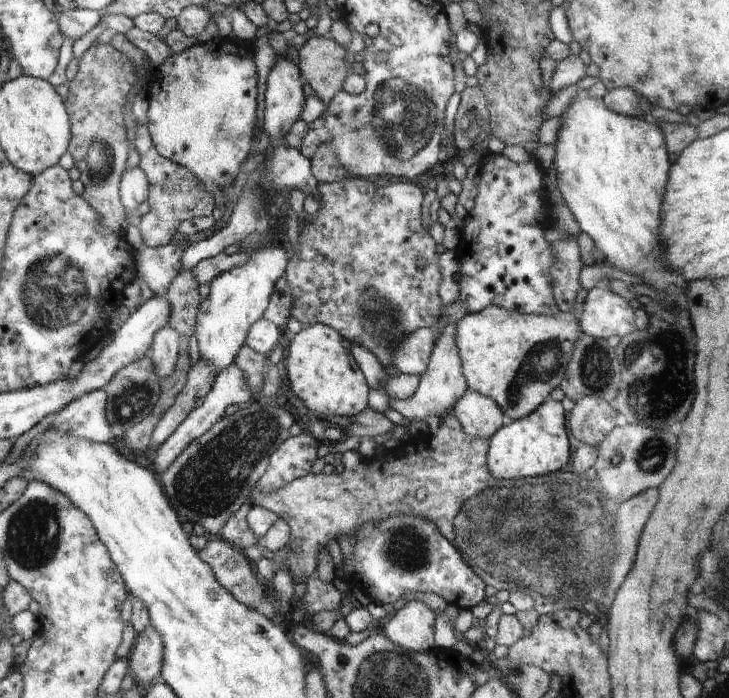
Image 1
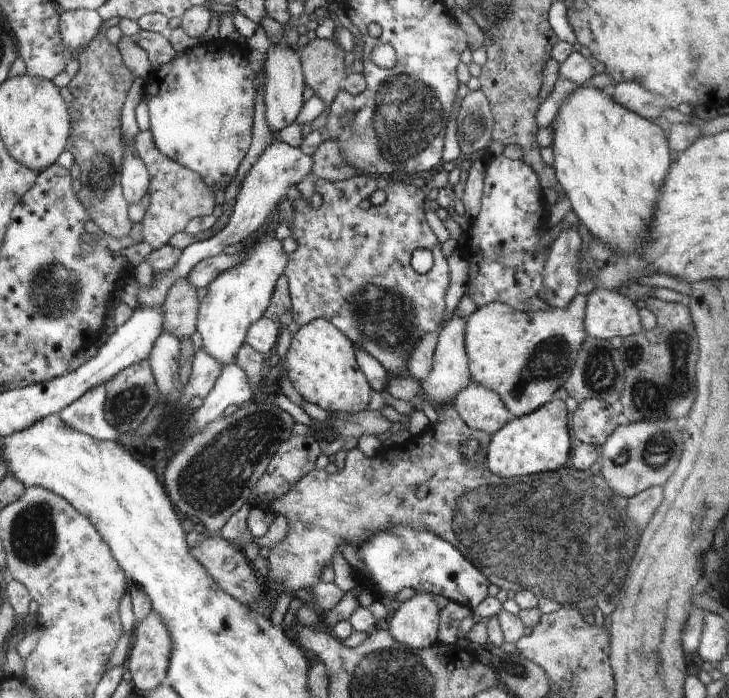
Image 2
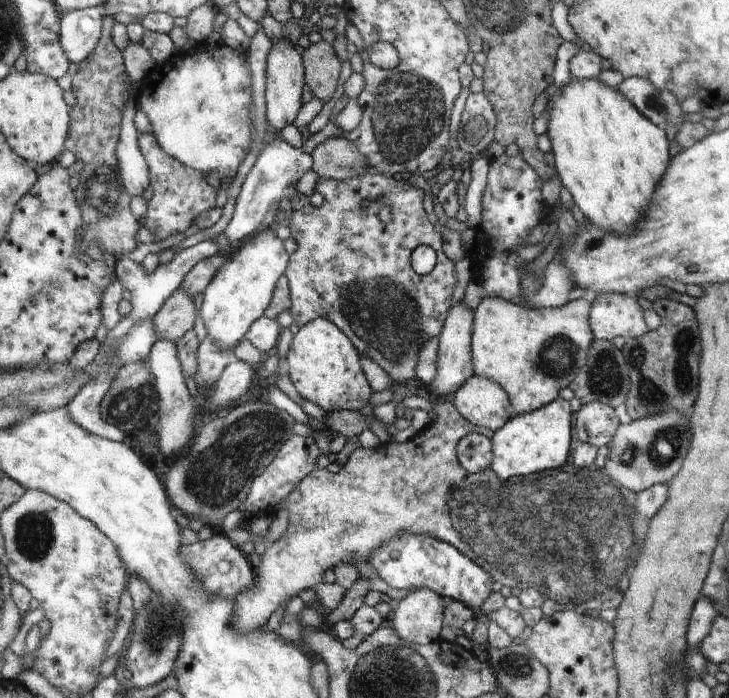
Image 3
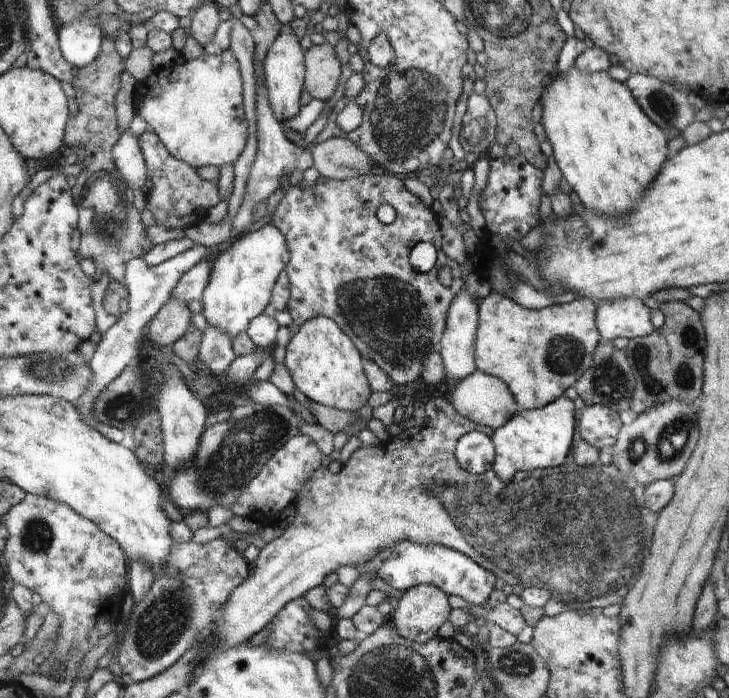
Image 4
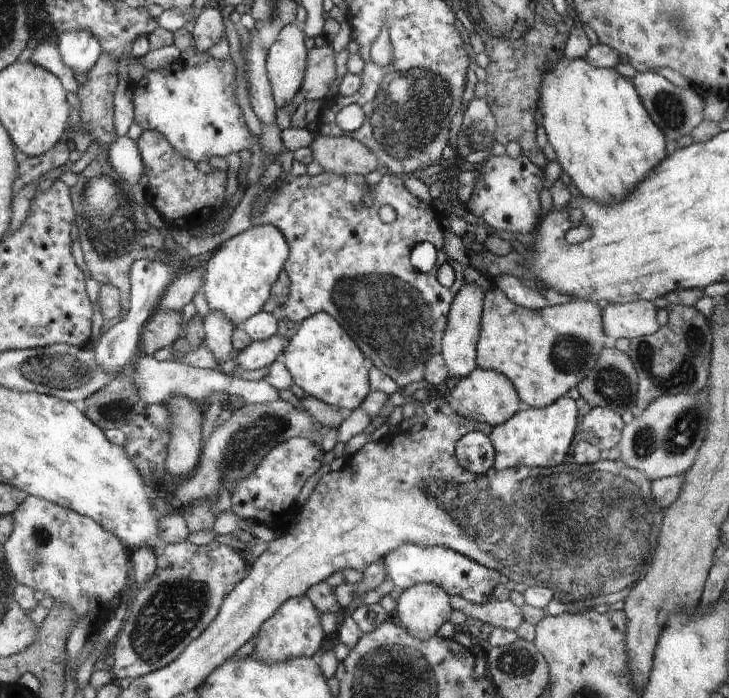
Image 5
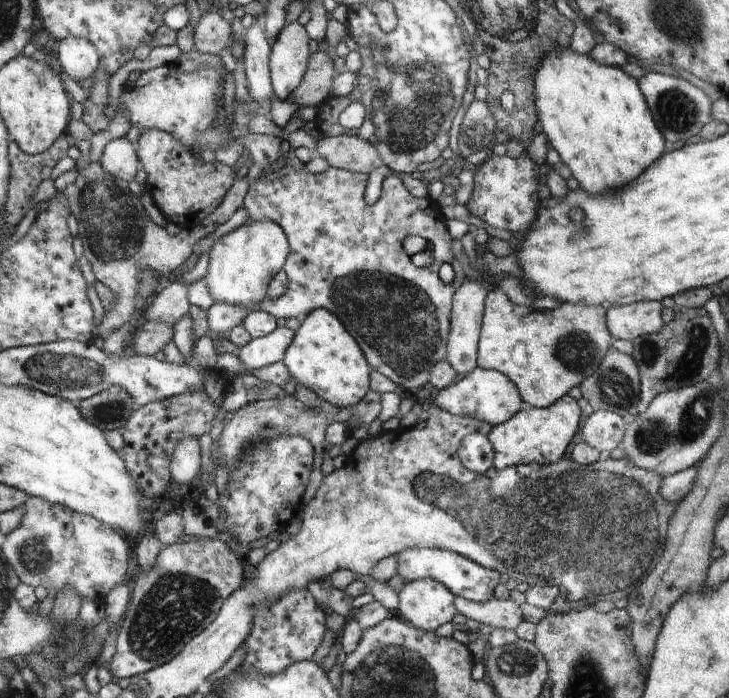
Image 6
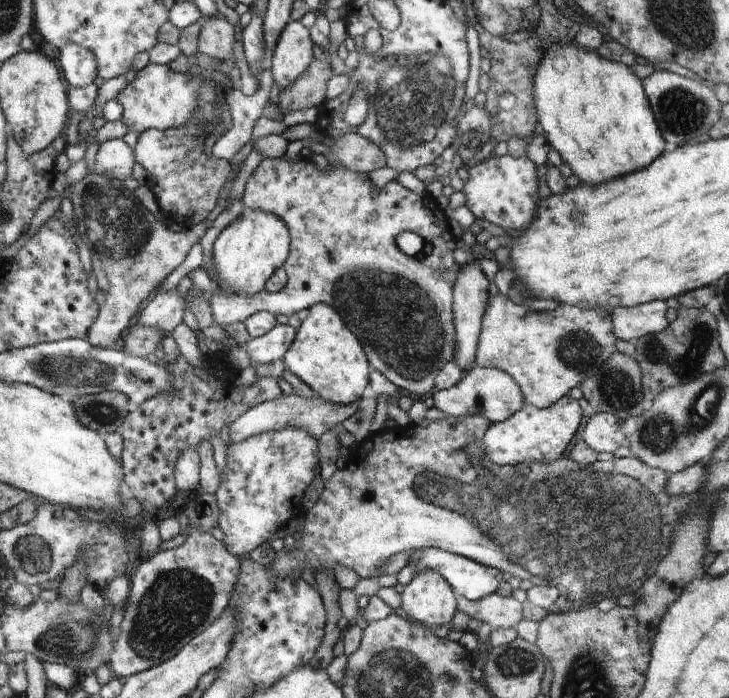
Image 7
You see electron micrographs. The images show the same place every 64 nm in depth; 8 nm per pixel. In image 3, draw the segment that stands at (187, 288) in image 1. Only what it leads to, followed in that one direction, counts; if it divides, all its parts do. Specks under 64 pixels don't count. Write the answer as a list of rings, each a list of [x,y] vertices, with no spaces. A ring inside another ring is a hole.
[[[178,287],[178,290],[172,292],[172,296],[151,320],[156,330],[156,340],[180,341],[194,328],[198,312],[192,299],[191,292],[186,292],[184,288]]]

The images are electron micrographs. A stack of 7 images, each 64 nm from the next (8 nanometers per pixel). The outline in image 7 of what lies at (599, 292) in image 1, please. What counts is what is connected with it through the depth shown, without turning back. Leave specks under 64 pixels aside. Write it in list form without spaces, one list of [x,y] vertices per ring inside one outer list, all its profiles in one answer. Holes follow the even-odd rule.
[[[652,301],[630,308],[610,309],[613,333],[622,340],[634,342],[649,334],[661,333],[669,328],[665,301]]]

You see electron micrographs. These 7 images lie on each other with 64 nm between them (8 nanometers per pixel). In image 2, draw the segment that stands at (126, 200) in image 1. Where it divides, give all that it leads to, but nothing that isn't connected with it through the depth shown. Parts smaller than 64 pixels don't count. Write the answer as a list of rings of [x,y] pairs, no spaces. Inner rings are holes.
[[[135,78],[130,87],[128,100],[122,109],[122,130],[125,131],[125,160],[122,165],[122,190],[125,190],[125,198],[130,204],[138,204],[142,197],[149,192],[150,176],[149,169],[142,158],[136,155],[129,145],[137,141],[139,133],[135,119],[136,107],[143,100],[145,79]]]

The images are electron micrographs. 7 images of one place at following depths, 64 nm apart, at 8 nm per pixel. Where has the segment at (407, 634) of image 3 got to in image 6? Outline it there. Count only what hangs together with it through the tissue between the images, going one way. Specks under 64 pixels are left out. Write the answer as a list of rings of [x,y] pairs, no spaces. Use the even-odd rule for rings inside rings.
[[[422,578],[406,583],[398,594],[399,605],[395,611],[404,621],[417,627],[418,630],[435,631],[438,626],[450,622],[456,616],[454,596],[444,583],[434,578]]]

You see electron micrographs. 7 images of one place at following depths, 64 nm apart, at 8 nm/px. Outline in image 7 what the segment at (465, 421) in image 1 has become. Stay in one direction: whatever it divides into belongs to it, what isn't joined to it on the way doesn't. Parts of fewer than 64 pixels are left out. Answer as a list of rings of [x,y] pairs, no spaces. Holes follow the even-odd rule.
[[[474,366],[467,370],[460,382],[451,389],[435,389],[429,403],[445,415],[462,417],[468,414],[484,416],[491,423],[504,422],[517,410],[524,408],[525,396],[512,375],[500,368]]]

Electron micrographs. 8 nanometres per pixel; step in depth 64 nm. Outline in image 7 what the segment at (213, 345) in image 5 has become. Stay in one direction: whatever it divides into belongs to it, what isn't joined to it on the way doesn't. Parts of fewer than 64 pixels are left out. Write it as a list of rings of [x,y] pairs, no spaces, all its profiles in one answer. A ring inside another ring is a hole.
[[[283,155],[280,158],[261,160],[246,180],[242,202],[245,209],[276,214],[289,227],[292,253],[286,263],[287,283],[277,293],[267,293],[264,290],[254,296],[226,294],[212,280],[214,258],[211,257],[206,274],[214,285],[209,302],[216,324],[224,327],[226,324],[243,322],[258,311],[290,317],[322,302],[332,306],[341,315],[360,340],[370,366],[384,374],[400,393],[420,396],[434,392],[438,373],[457,354],[457,328],[456,324],[452,324],[452,284],[456,282],[460,266],[452,258],[456,242],[448,226],[450,219],[432,195],[425,192],[418,196],[396,179],[376,190],[367,174],[330,166],[320,170],[311,159],[301,156],[290,159]],[[400,232],[414,232],[423,238],[427,250],[421,253],[420,258],[400,252],[396,246],[396,236]],[[440,270],[444,272],[444,279],[438,279]]]

